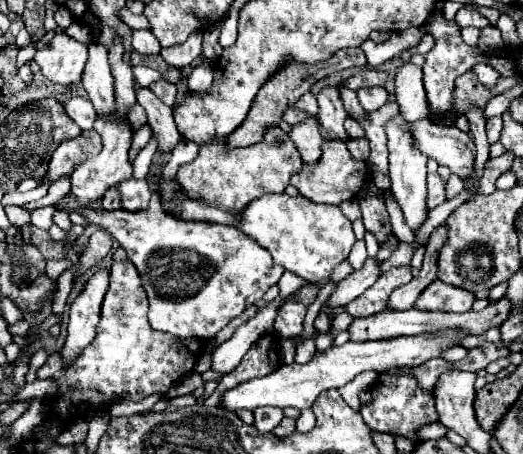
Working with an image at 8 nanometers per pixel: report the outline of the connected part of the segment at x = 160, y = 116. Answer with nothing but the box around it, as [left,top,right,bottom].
[136,87,182,153]

